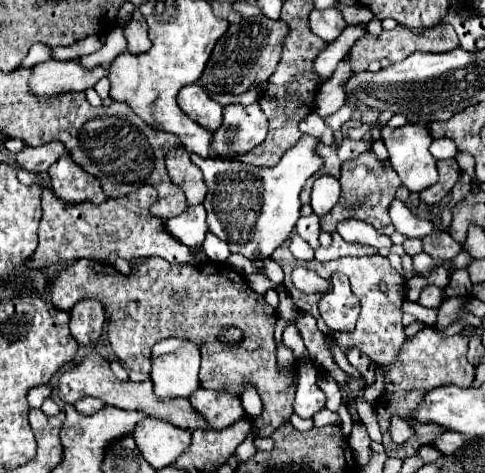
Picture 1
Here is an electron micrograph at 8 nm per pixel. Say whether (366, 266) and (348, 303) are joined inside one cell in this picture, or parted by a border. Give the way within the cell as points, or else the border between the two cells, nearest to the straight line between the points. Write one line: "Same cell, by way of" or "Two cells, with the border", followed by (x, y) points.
Two cells, with the border (329, 279), (335, 273), (345, 274), (349, 278), (352, 292), (358, 297), (361, 304), (360, 317), (356, 327), (351, 332), (337, 331)

